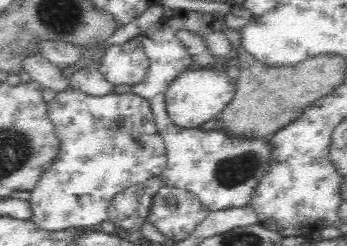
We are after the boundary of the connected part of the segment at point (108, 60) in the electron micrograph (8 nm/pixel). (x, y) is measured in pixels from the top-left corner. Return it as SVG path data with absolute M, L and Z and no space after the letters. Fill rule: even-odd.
M133 38L122 44L106 46L96 67L104 80L115 87L140 82L145 78L149 62L139 38Z

